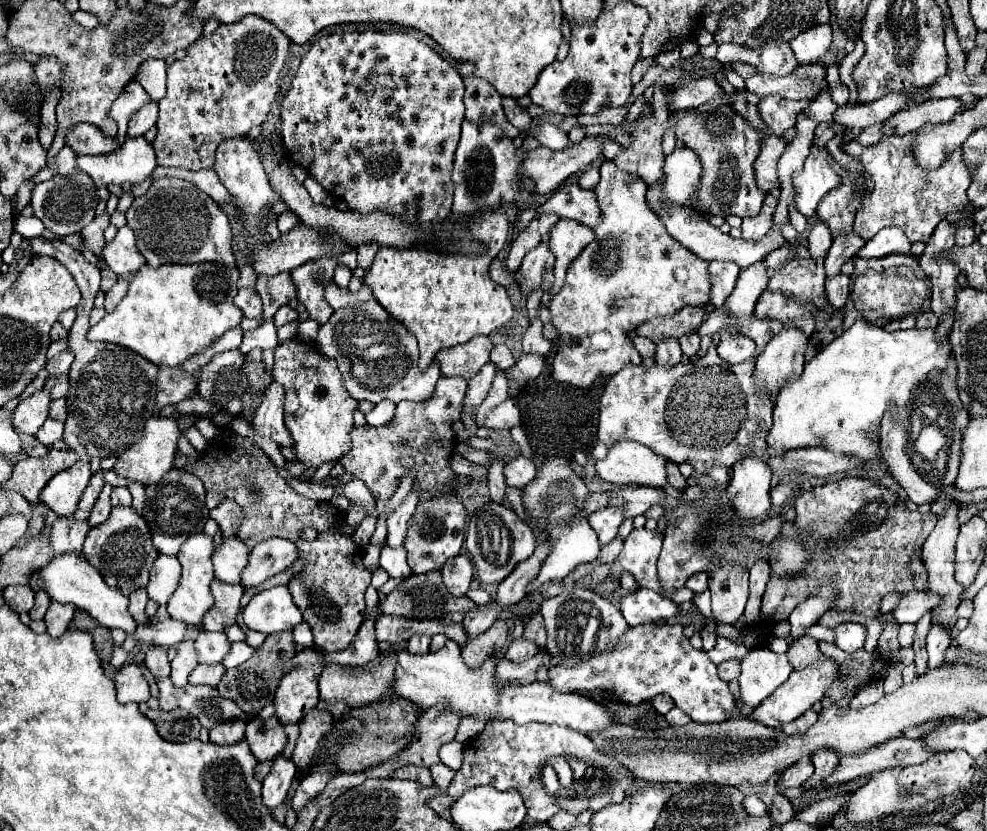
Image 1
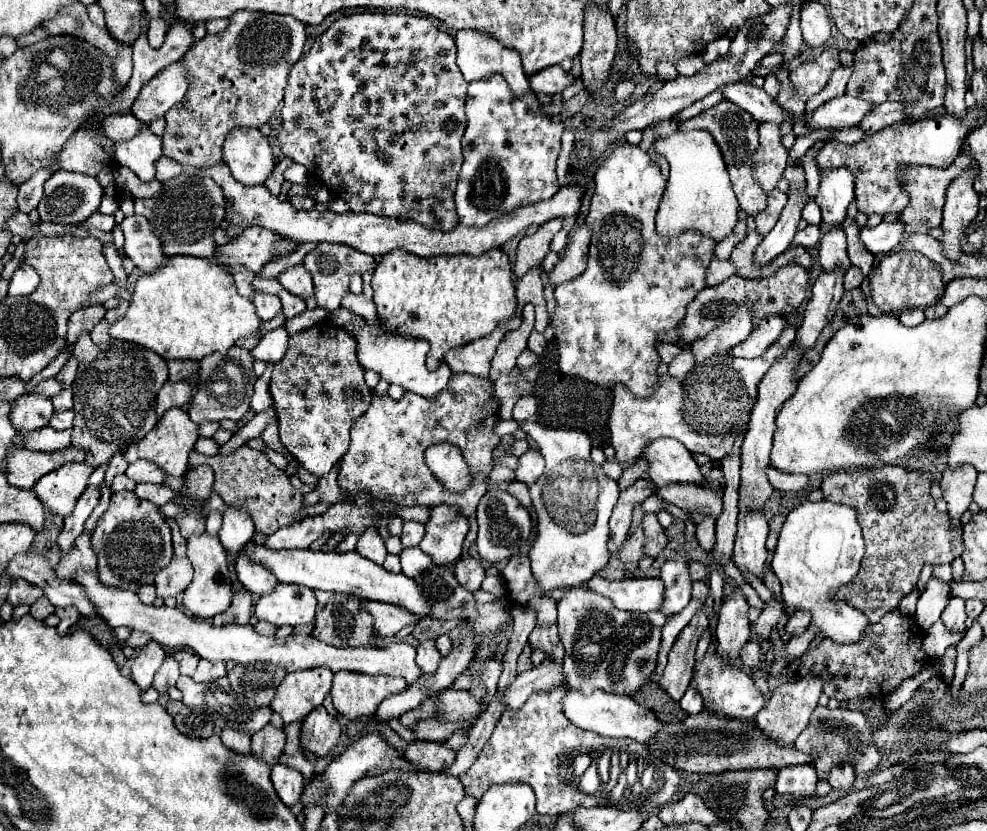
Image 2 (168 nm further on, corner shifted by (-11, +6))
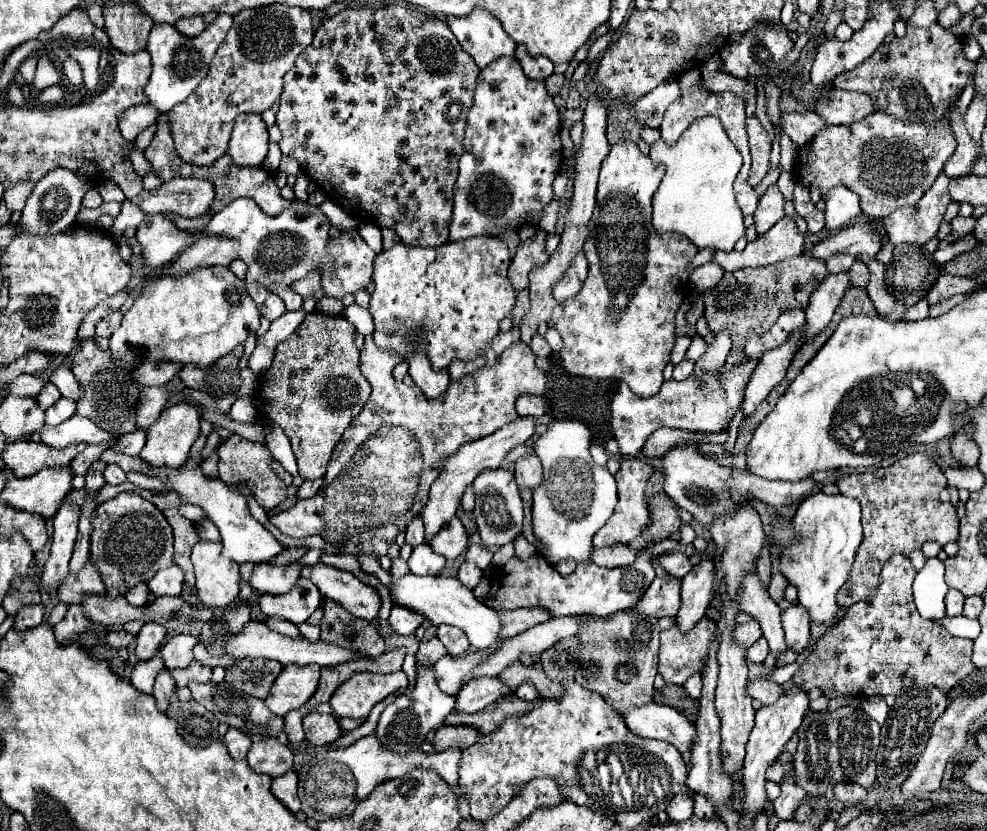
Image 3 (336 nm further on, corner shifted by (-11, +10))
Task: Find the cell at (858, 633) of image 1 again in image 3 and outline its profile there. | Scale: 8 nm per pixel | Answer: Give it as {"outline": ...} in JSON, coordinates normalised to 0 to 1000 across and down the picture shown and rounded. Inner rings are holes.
{"outline":[[[835,592],[821,594],[813,602],[813,606],[806,614],[806,621],[802,623],[802,638],[806,638],[806,647],[802,647],[802,657],[794,662],[794,671],[788,671],[788,686],[790,691],[809,710],[809,724],[821,736],[821,746],[833,753],[841,753],[849,736],[849,722],[847,715],[855,705],[855,700],[861,696],[865,669],[869,657],[873,655],[873,631],[871,631],[871,604],[861,597],[839,597]]]}

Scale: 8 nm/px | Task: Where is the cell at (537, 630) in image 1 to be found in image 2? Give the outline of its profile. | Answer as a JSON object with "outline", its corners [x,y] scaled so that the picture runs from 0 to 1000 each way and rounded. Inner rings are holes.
{"outline":[[[563,751],[553,753],[553,756],[543,753],[543,756],[539,758],[539,763],[537,763],[537,777],[549,782],[555,792],[559,792],[561,797],[569,799],[571,777],[569,777],[569,773],[567,773],[567,768],[565,768],[565,756],[563,756]]]}

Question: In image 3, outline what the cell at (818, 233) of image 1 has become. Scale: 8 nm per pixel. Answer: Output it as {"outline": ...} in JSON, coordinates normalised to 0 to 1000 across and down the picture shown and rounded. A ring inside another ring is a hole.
{"outline":[[[845,306],[843,310],[837,313],[837,323],[841,330],[849,330],[849,327],[859,327],[861,320],[865,318],[865,308],[861,306]]]}

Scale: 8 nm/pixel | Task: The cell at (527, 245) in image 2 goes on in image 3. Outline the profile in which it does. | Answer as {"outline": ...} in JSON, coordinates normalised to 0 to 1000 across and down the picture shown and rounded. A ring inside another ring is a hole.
{"outline":[[[545,274],[539,286],[527,291],[523,308],[519,310],[519,318],[517,318],[517,325],[515,325],[515,335],[517,335],[517,339],[523,349],[529,349],[529,347],[535,344],[535,327],[541,320],[555,315],[553,284],[555,282]]]}

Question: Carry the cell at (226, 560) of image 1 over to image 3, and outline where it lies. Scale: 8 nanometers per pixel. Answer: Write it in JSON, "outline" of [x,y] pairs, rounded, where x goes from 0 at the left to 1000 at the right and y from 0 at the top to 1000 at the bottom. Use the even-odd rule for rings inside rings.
{"outline":[[[257,679],[253,705],[261,715],[288,715],[300,703],[302,696],[304,696],[304,681],[300,679],[288,679],[288,681]]]}

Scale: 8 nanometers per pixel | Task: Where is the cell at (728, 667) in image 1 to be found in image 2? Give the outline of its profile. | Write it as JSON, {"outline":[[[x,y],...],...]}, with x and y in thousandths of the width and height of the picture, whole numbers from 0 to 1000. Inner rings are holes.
{"outline":[[[758,773],[754,782],[750,785],[750,794],[758,804],[766,804],[770,799],[770,775],[768,773]]]}

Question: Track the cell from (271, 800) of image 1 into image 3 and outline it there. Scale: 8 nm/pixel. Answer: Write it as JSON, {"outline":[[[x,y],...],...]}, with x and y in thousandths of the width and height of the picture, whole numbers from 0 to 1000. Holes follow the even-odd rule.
{"outline":[[[294,927],[292,931],[280,934],[276,939],[276,955],[294,975],[294,977],[302,977],[304,975],[304,963],[300,958],[300,948],[302,948],[302,931],[300,927]]]}

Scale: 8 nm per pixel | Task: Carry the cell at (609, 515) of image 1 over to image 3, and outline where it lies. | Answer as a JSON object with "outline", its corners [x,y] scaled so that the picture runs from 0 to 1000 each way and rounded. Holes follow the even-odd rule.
{"outline":[[[636,551],[630,556],[624,580],[626,580],[626,609],[618,626],[604,640],[602,645],[602,657],[612,659],[612,657],[622,657],[622,655],[638,655],[642,647],[650,643],[650,638],[657,633],[657,611],[655,611],[655,580],[661,573],[661,558],[648,554],[648,551]]]}

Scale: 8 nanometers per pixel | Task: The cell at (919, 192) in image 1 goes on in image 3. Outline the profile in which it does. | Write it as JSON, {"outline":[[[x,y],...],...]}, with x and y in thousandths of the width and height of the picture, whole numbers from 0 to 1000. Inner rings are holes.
{"outline":[[[952,207],[948,219],[924,250],[912,250],[894,262],[902,294],[918,291],[936,296],[948,284],[963,241],[965,238],[960,233],[960,214]]]}

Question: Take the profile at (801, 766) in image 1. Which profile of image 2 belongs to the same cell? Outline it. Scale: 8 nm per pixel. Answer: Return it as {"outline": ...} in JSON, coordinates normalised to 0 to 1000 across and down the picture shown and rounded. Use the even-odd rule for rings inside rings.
{"outline":[[[823,919],[796,922],[796,924],[788,927],[786,953],[823,960],[823,958],[827,958],[827,941],[829,941],[829,936],[827,936],[827,927],[823,927]]]}

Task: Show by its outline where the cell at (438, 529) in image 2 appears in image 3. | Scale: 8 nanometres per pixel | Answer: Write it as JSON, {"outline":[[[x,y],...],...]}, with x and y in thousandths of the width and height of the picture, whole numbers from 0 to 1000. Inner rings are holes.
{"outline":[[[460,621],[456,628],[452,628],[452,633],[446,635],[446,640],[438,647],[436,657],[442,667],[448,667],[454,674],[464,671],[474,659],[474,643],[468,628]]]}

